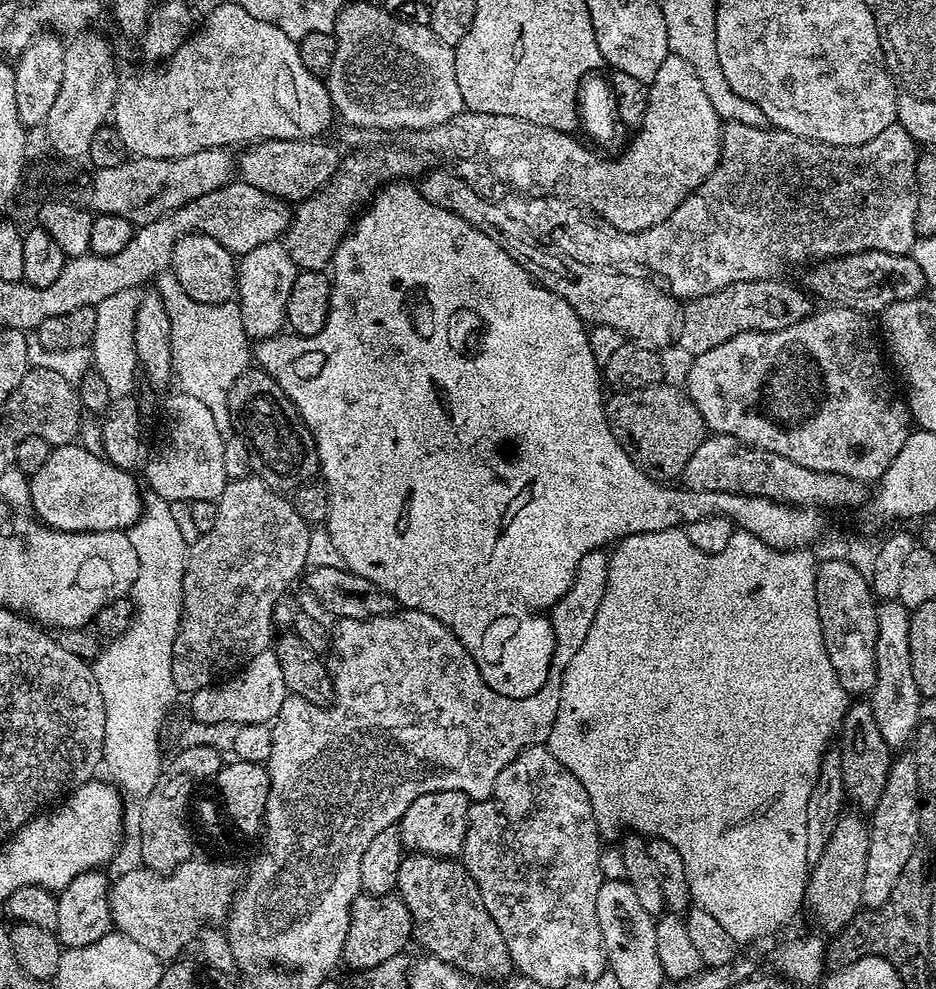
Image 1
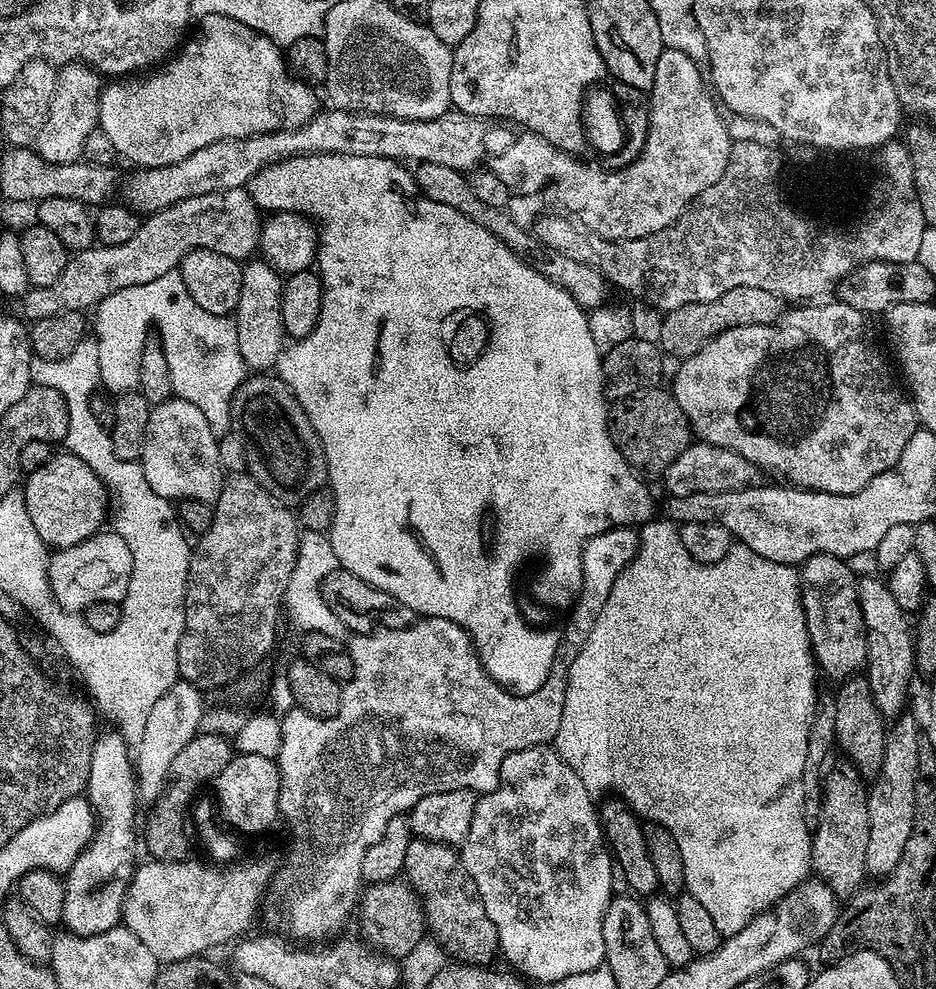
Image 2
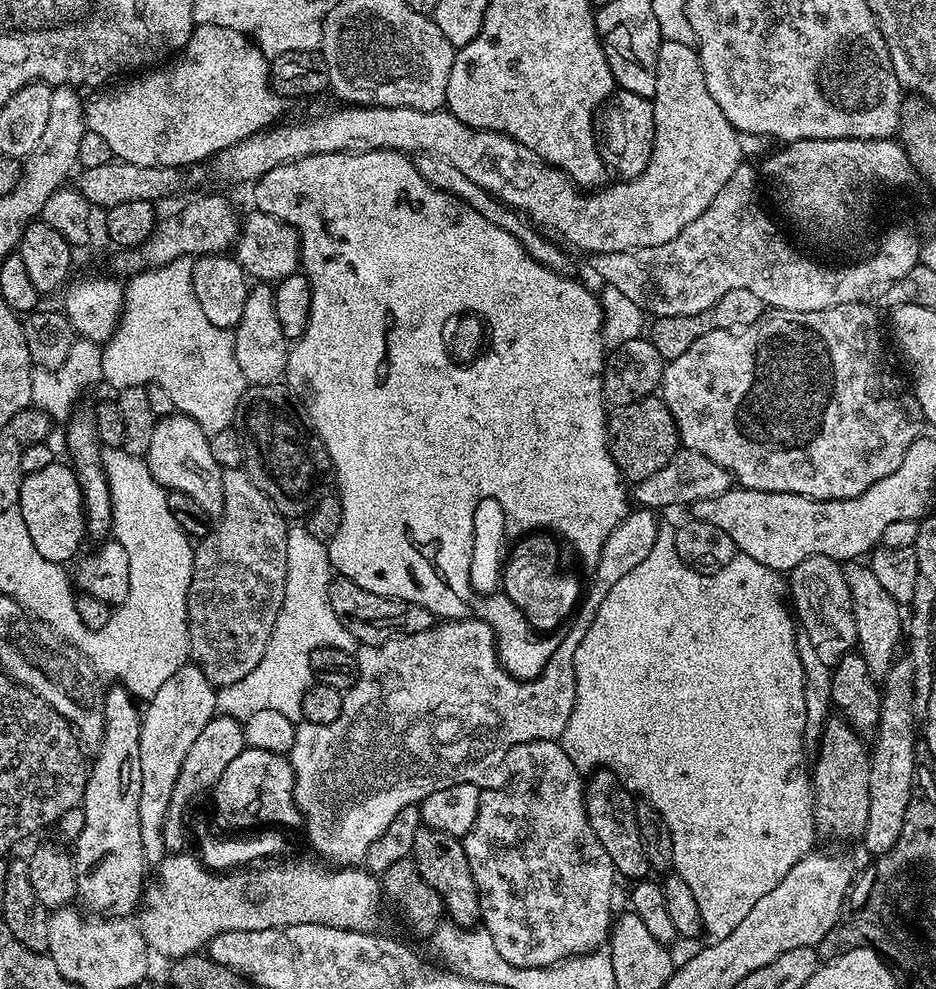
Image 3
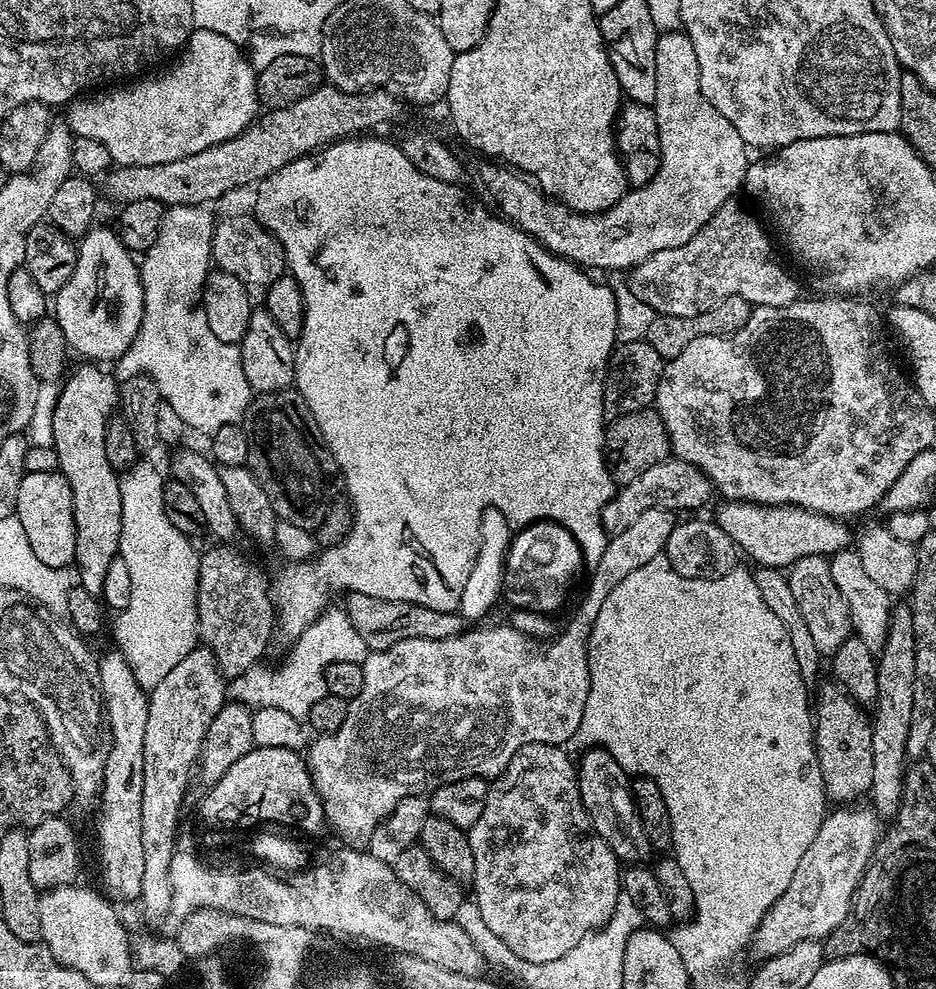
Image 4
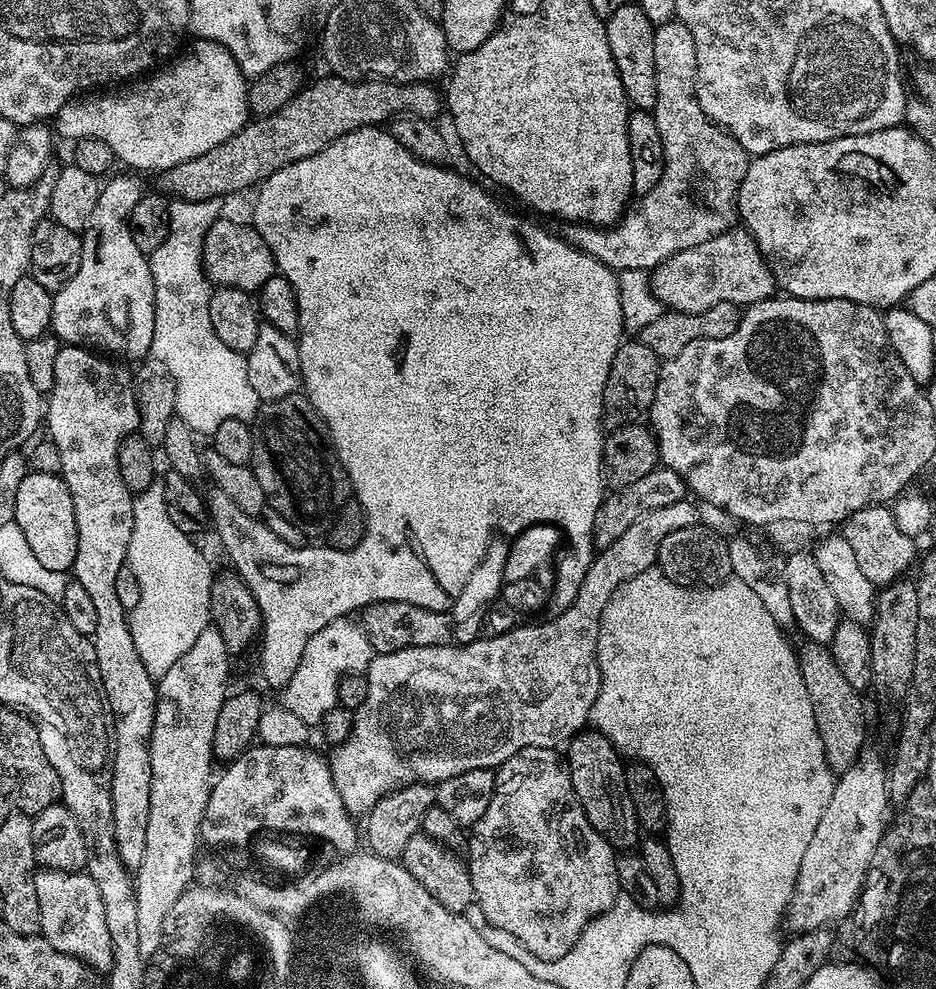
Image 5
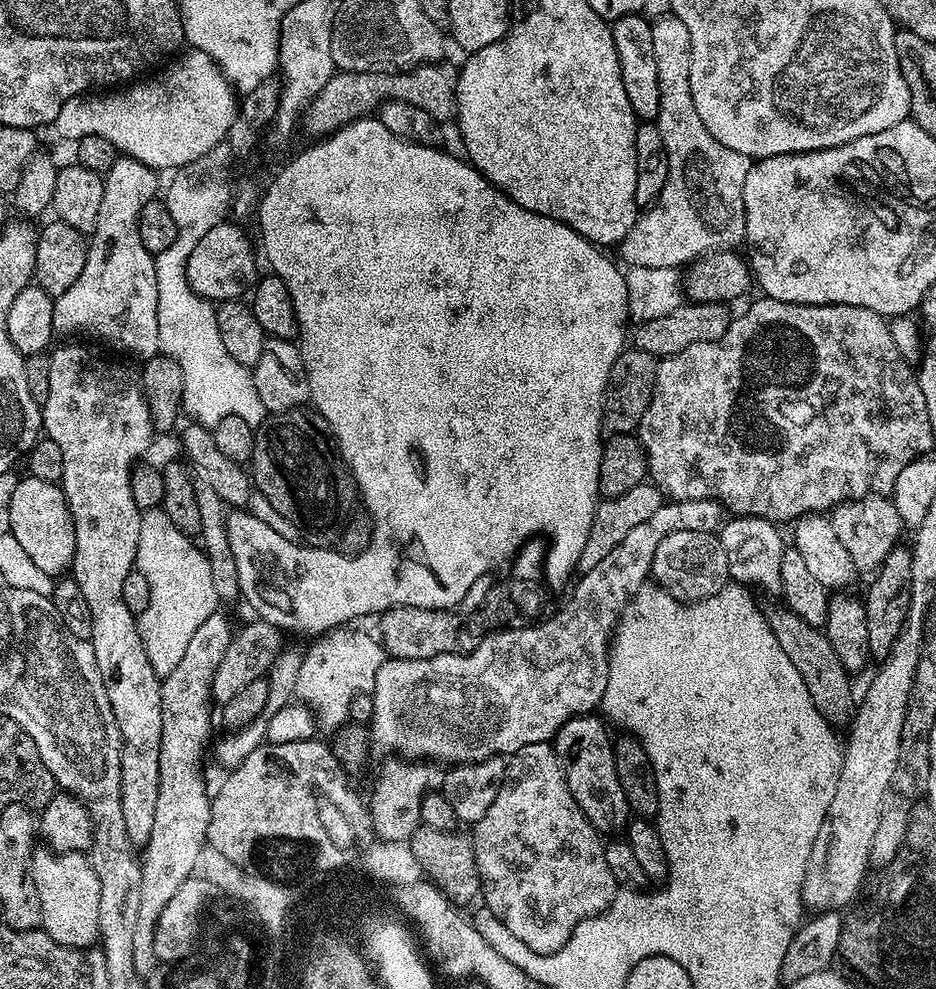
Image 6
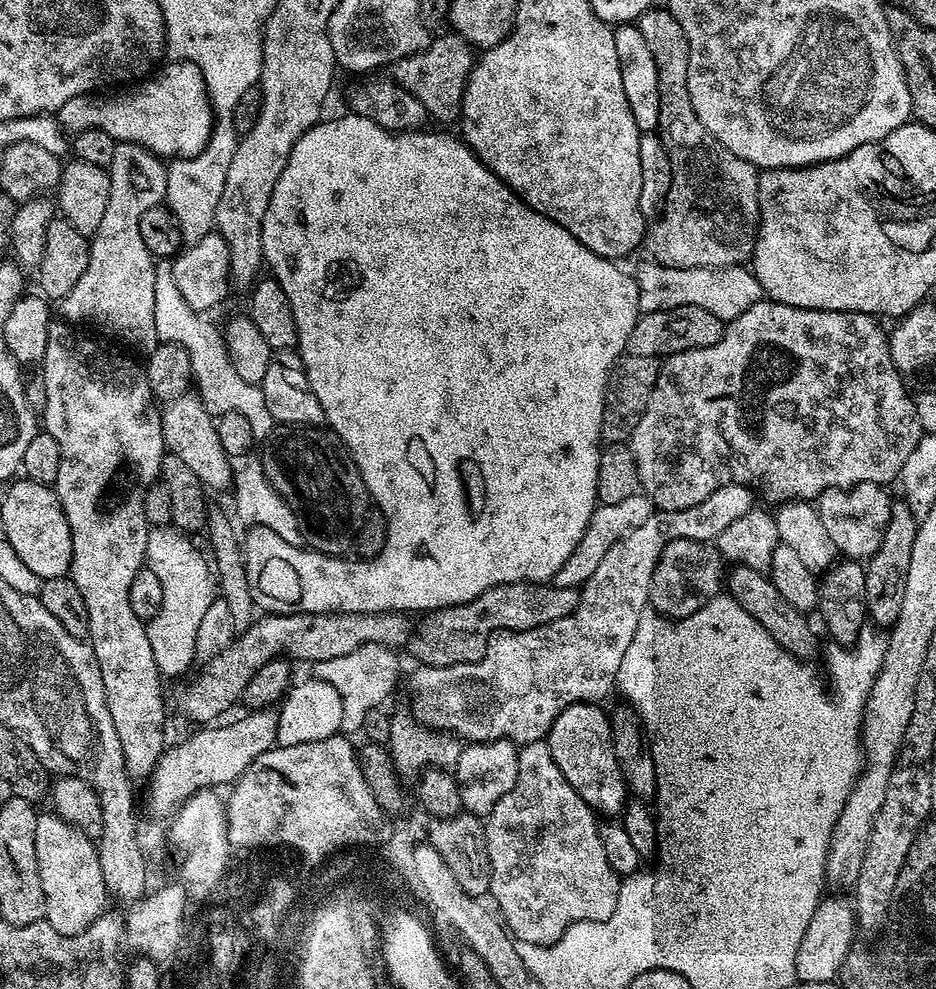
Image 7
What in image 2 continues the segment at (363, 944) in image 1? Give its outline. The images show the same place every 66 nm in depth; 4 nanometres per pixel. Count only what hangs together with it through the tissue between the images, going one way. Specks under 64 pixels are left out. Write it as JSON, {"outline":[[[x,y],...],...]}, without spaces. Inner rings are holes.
{"outline":[[[407,879],[387,880],[382,884],[368,884],[358,900],[358,916],[363,939],[378,952],[402,958],[426,939],[424,906]]]}

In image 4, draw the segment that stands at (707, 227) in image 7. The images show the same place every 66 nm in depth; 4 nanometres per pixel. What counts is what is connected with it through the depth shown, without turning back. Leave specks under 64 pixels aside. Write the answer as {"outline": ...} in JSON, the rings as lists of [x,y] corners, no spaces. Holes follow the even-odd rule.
{"outline":[[[683,30],[659,33],[654,50],[654,66],[654,107],[660,131],[658,142],[662,146],[658,174],[654,174],[654,178],[650,178],[650,182],[646,182],[641,188],[632,188],[625,192],[624,197],[606,211],[573,212],[559,200],[544,195],[531,179],[525,178],[511,167],[490,162],[492,164],[484,164],[480,168],[480,180],[488,187],[493,200],[491,203],[498,209],[499,215],[505,220],[511,220],[523,232],[529,232],[542,247],[549,248],[556,256],[571,260],[585,270],[601,268],[607,274],[616,274],[621,270],[633,269],[636,264],[660,250],[682,246],[710,222],[710,218],[713,218],[724,203],[736,196],[736,191],[739,193],[743,189],[744,175],[750,163],[750,149],[738,130],[734,130],[734,126],[730,126],[730,122],[726,122],[726,118],[722,118],[722,114],[718,114],[718,110],[704,100],[702,86],[698,82],[698,58],[694,54],[694,42],[690,42]]]}

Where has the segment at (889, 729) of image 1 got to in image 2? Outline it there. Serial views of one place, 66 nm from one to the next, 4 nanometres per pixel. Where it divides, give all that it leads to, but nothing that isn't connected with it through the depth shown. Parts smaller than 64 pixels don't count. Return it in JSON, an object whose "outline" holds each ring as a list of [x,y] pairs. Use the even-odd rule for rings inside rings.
{"outline":[[[861,575],[856,589],[860,599],[860,609],[864,615],[864,629],[868,642],[866,679],[874,702],[879,706],[880,711],[889,717],[896,718],[905,711],[908,683],[911,682],[912,676],[914,677],[916,663],[914,628],[910,623],[909,613],[904,612],[902,606],[898,606],[894,594],[890,594],[887,583],[881,577],[879,580],[876,576]]]}

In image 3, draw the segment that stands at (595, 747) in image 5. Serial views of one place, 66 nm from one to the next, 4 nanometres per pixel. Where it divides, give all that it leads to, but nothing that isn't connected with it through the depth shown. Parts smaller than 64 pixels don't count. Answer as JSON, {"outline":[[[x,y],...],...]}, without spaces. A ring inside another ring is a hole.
{"outline":[[[597,770],[587,777],[584,785],[584,805],[590,826],[594,834],[598,834],[598,842],[602,842],[602,847],[606,849],[606,854],[610,854],[610,862],[616,867],[617,873],[624,876],[629,882],[637,882],[645,879],[649,875],[650,865],[646,858],[646,846],[642,846],[642,834],[638,830],[638,818],[636,817],[637,801],[631,792],[625,788],[617,776],[607,770]]]}

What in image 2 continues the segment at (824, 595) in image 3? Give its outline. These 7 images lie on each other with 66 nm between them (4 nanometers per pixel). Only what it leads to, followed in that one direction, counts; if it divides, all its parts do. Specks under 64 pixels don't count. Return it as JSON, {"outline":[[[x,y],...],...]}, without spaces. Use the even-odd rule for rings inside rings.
{"outline":[[[825,552],[812,556],[804,561],[799,569],[800,574],[800,601],[804,607],[804,617],[808,626],[808,635],[812,637],[812,655],[818,665],[819,671],[828,676],[833,676],[836,682],[843,682],[859,673],[868,663],[868,642],[864,629],[864,615],[860,609],[858,598],[857,573],[852,573],[852,568],[847,559],[831,556]]]}

